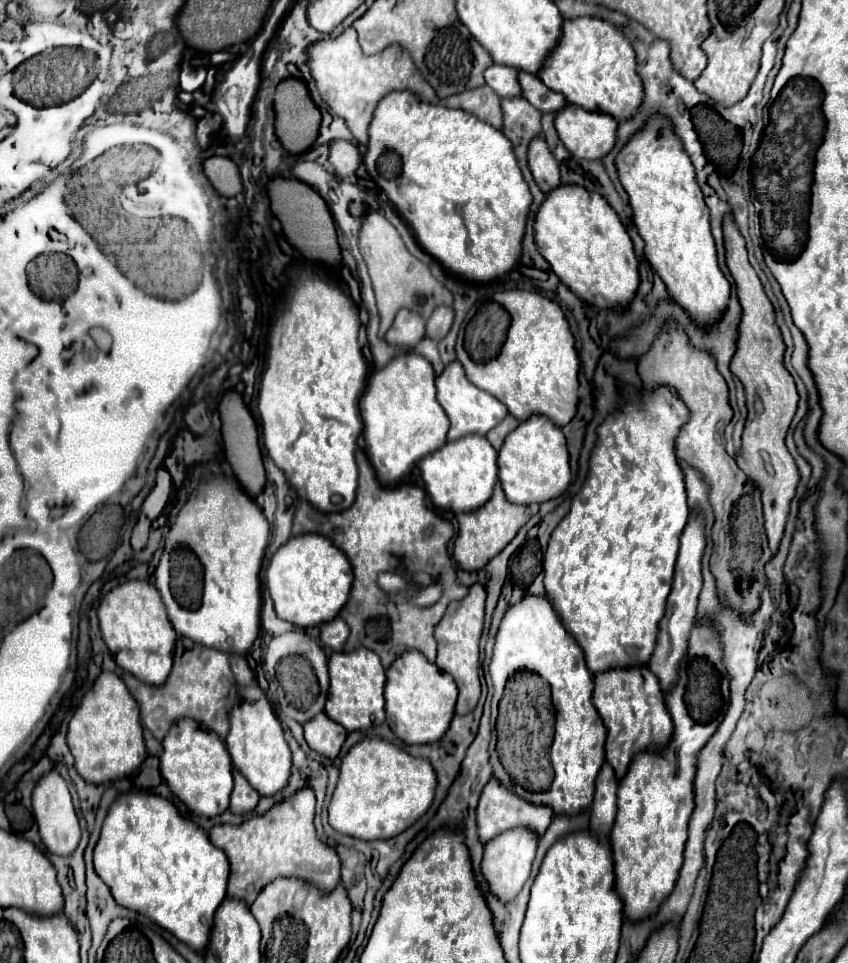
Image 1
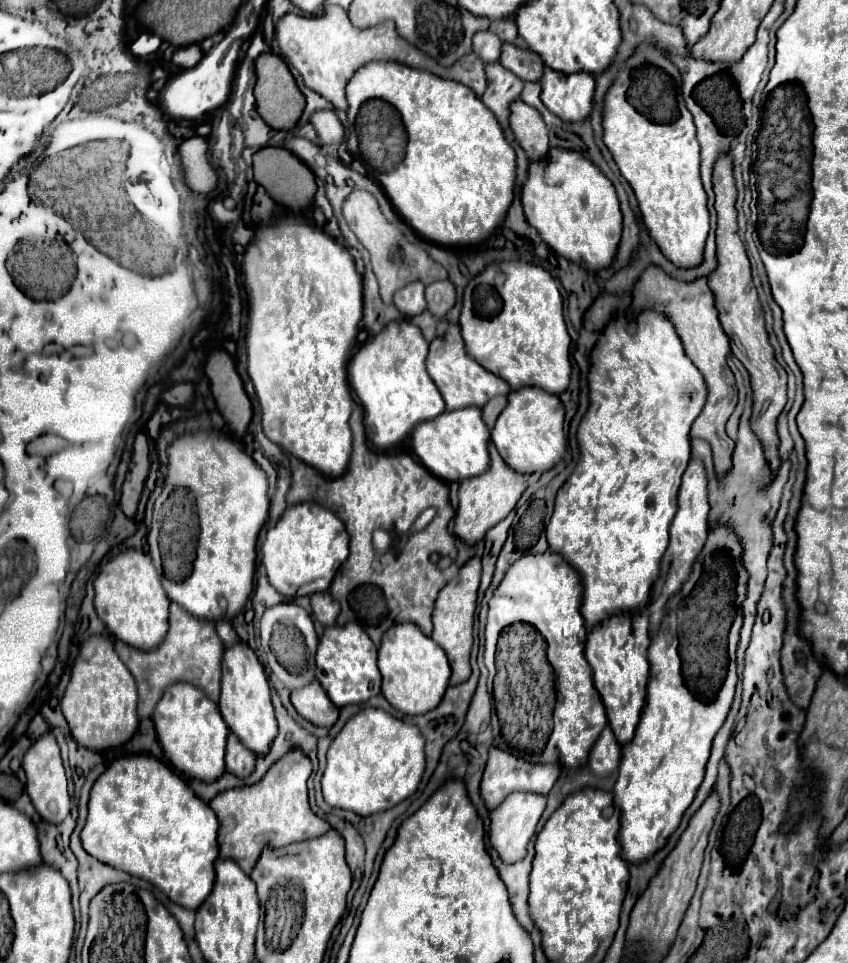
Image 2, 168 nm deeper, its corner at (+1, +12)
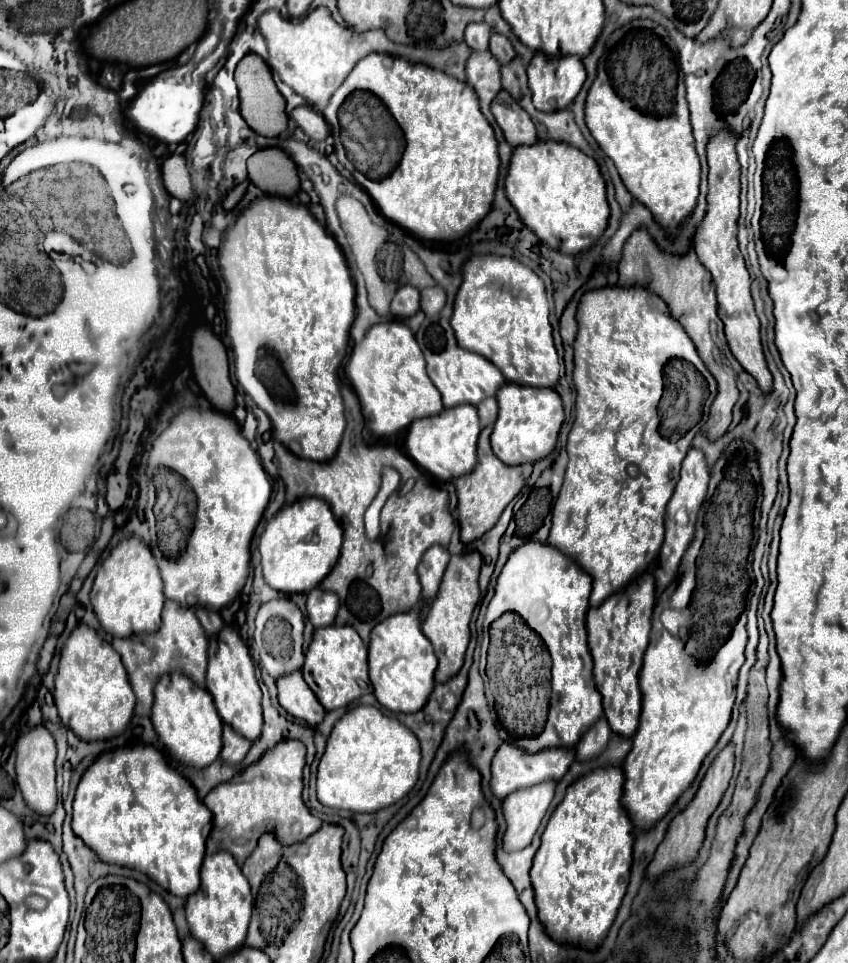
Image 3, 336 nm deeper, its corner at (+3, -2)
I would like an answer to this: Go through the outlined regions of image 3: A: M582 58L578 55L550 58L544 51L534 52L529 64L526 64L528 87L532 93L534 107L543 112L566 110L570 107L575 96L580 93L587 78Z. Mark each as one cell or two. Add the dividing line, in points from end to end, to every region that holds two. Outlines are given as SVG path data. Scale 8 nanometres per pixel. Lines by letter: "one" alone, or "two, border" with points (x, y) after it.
A: one

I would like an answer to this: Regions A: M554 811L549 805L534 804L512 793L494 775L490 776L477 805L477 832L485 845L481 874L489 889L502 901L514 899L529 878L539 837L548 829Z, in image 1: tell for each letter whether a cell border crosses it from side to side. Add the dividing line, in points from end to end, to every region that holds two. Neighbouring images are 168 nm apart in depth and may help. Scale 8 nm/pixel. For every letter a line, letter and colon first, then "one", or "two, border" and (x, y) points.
A: two, border (539, 836), (525, 825), (515, 825), (491, 837), (484, 844)

